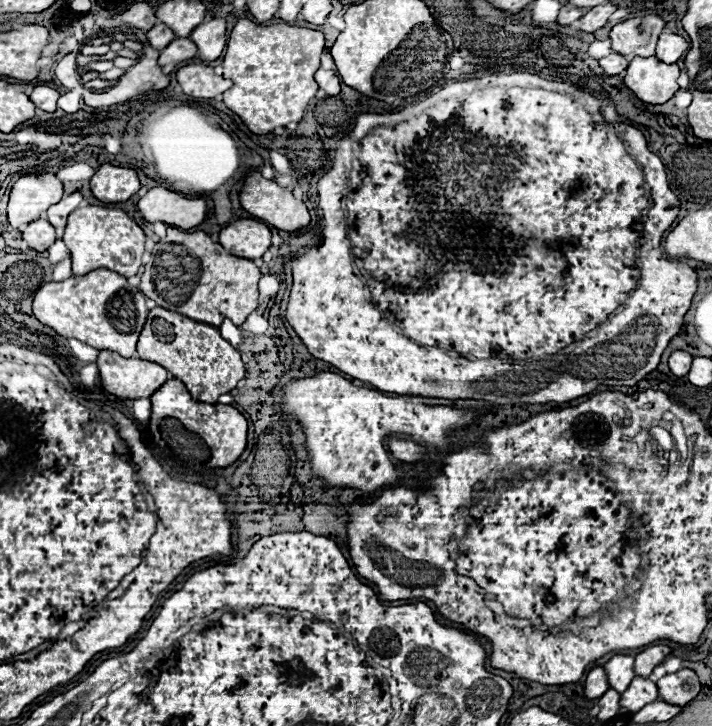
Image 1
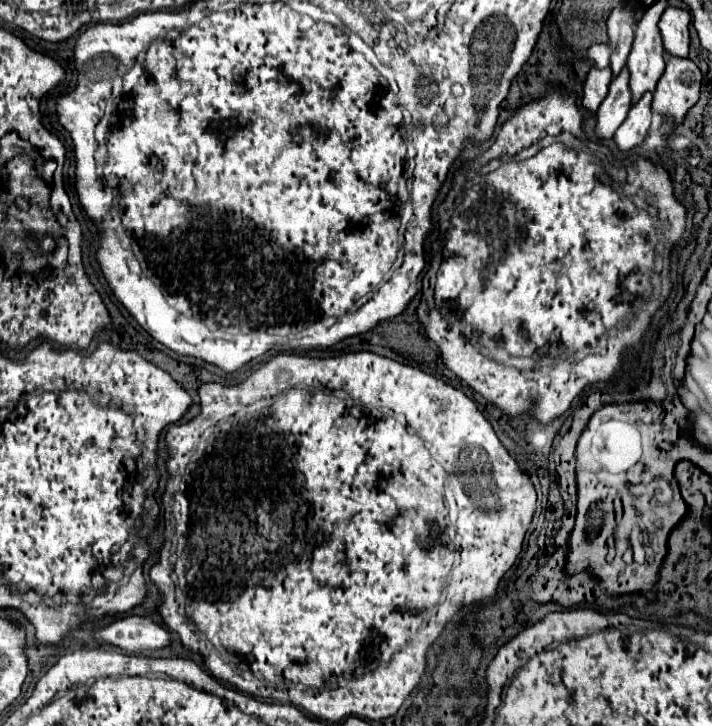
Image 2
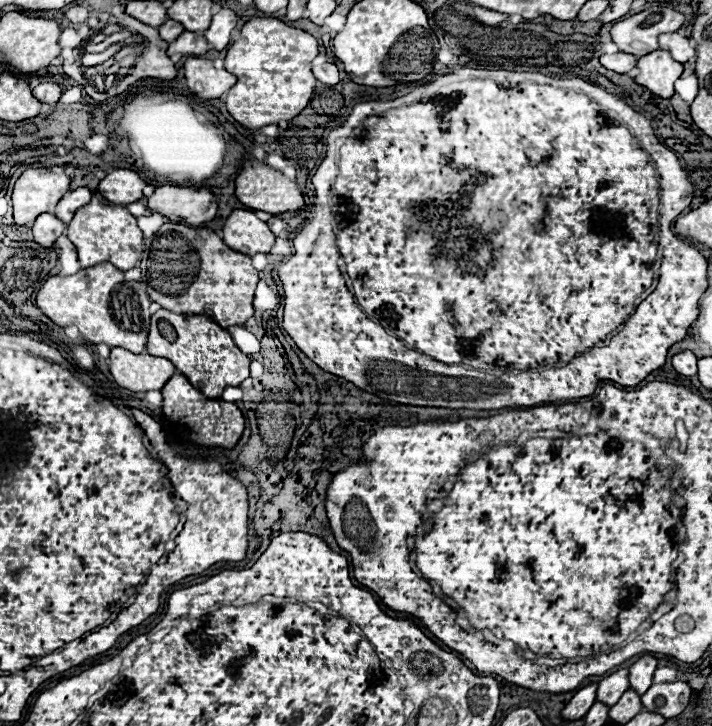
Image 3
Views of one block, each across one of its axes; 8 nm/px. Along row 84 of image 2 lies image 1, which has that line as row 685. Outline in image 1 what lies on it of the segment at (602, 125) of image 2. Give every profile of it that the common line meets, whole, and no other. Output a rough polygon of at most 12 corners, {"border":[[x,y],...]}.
{"border":[[616,654],[604,664],[608,684],[618,694],[630,686],[634,656]]}

